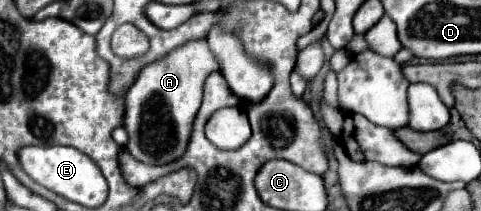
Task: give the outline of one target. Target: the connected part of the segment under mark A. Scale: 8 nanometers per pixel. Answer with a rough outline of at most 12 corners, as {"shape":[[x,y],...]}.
{"shape":[[205,40],[147,64],[125,96],[127,150],[163,166],[189,146]]}

